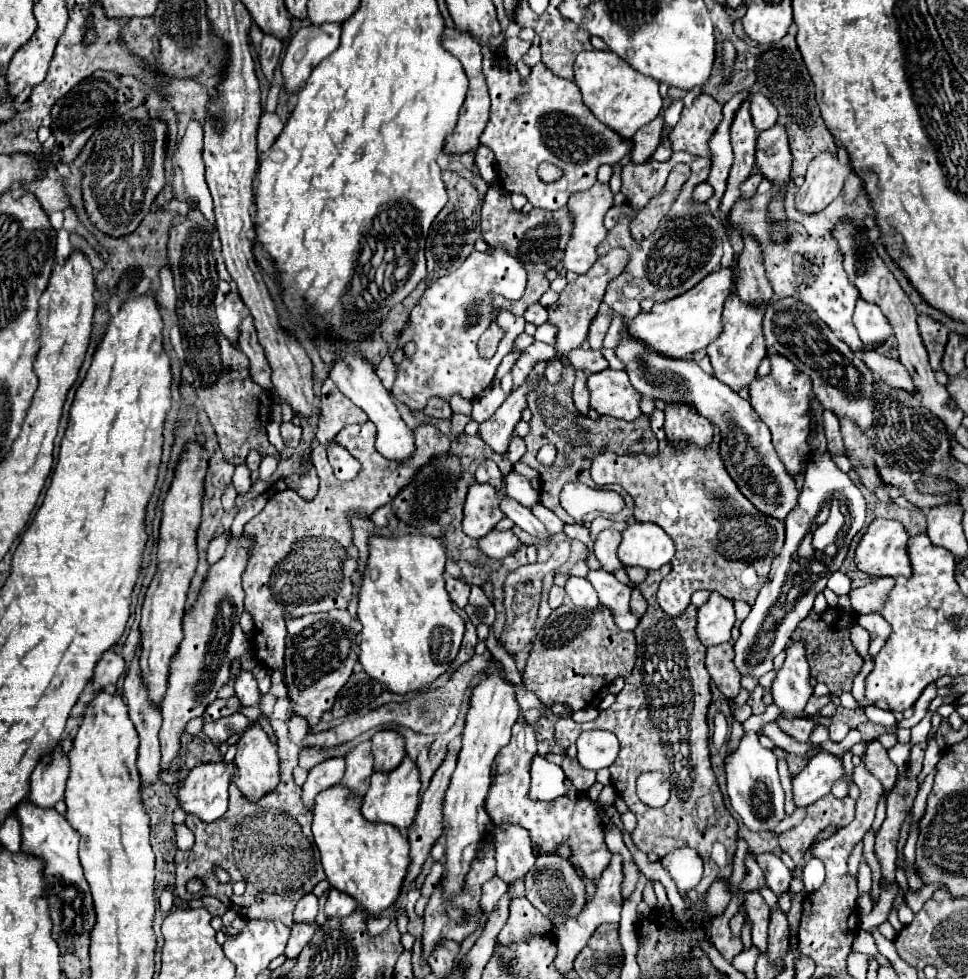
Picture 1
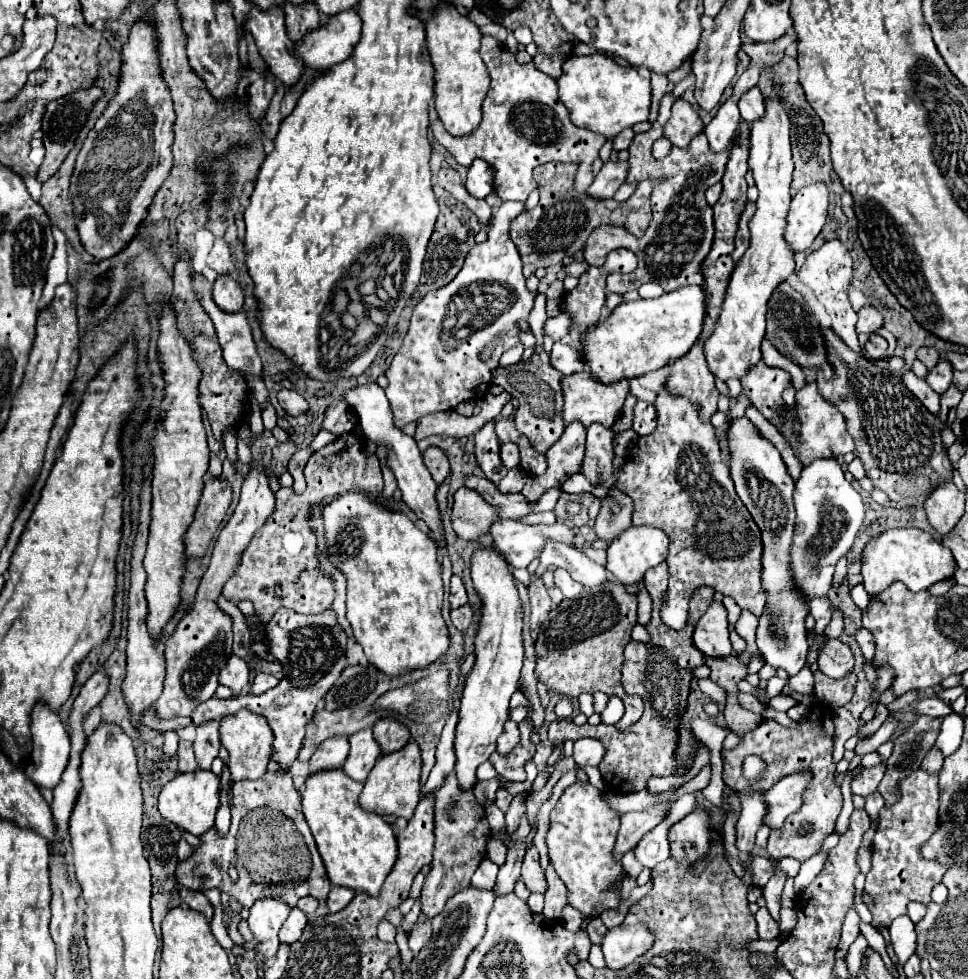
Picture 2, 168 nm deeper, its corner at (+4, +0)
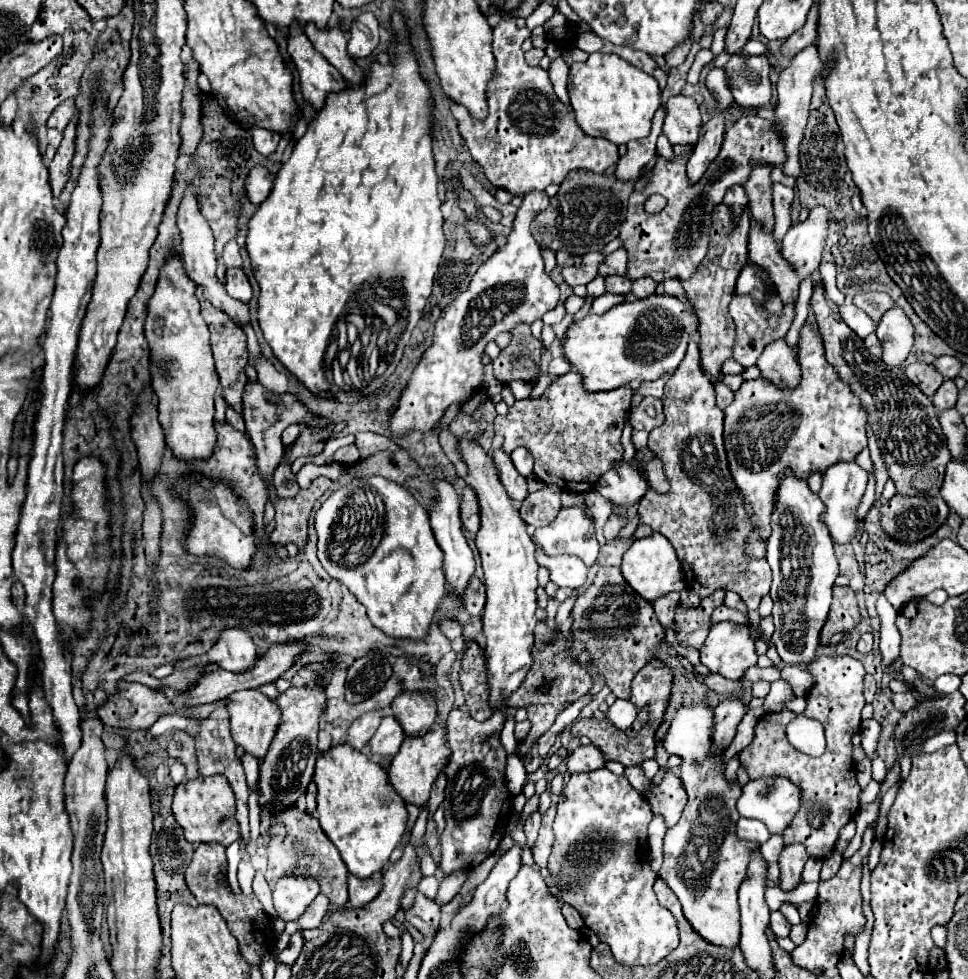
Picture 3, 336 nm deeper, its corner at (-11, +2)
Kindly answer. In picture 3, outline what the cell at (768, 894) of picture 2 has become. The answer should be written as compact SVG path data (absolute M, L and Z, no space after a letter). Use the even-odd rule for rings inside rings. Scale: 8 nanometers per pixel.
M789 844L779 854L779 868L781 868L781 888L787 892L801 880L801 872L809 854L805 852L803 844Z

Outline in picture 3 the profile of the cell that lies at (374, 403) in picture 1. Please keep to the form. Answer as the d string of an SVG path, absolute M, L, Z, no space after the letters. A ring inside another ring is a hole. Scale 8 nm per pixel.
M435 480L433 484L439 492L439 498L435 500L433 510L429 512L431 514L431 528L433 528L433 534L435 534L435 540L437 540L439 548L445 554L443 572L445 572L445 580L447 580L447 586L449 586L449 596L463 606L463 592L465 592L465 588L467 588L467 584L469 584L469 580L475 572L475 560L473 560L473 552L471 552L463 532L461 532L463 526L461 526L461 520L459 520L459 496L457 496L455 488L445 480Z

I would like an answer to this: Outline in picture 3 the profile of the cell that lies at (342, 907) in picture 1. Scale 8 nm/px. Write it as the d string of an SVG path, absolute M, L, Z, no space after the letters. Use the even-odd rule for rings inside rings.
M349 876L349 904L355 908L365 906L377 898L381 888L383 888L381 880L375 880L375 878L359 880L357 876Z

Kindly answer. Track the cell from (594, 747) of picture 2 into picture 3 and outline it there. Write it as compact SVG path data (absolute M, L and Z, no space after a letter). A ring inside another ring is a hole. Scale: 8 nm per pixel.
M579 746L577 750L573 750L567 758L567 770L569 774L575 774L575 772L589 772L589 770L595 770L595 768L603 768L605 766L605 760L603 760L603 754L593 746Z

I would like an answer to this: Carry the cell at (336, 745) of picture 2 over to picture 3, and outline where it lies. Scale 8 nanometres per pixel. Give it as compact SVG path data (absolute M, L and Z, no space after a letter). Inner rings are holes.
M383 708L365 712L363 716L359 716L359 718L351 724L351 728L349 728L347 744L351 744L353 748L361 750L361 748L371 740L371 736L375 734L375 730L379 728L383 716L385 716L385 710L383 710Z

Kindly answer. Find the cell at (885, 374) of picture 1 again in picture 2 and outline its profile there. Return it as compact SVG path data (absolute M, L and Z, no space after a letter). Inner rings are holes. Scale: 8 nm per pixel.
M904 372L902 374L902 382L904 382L904 386L932 412L932 414L938 414L938 410L940 410L940 396L926 384L926 380L922 380L922 378L918 378L914 372Z

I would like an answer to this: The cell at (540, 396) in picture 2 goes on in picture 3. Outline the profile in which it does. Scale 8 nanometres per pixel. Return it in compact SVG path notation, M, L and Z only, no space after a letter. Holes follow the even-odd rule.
M519 324L509 332L509 346L493 360L497 380L535 380L541 370L541 342L533 338L529 324Z

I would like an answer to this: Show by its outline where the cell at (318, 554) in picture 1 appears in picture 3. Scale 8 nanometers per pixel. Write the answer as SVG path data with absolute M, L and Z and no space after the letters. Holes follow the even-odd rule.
M319 476L311 482L307 490L299 490L293 498L279 500L279 504L275 504L277 528L271 534L271 540L281 546L285 546L287 542L293 542L299 548L303 548L305 538L307 538L309 512L313 510L315 500L325 494L329 484L331 484L329 478Z

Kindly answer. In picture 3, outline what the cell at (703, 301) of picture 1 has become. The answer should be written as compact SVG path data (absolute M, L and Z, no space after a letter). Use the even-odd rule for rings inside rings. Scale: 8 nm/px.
M653 294L643 300L627 300L601 316L587 314L583 320L573 322L561 340L563 358L583 378L587 392L619 388L633 380L651 382L675 372L697 328L699 322L689 302L667 294Z

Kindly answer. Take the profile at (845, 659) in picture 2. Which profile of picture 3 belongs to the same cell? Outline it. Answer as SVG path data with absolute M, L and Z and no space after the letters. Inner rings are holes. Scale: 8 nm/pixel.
M821 656L809 662L807 672L813 676L813 686L807 692L807 708L803 716L813 718L823 724L827 750L823 756L813 758L795 750L787 736L785 726L795 720L789 710L769 712L755 726L753 742L739 752L741 764L745 764L749 778L757 780L763 776L784 776L801 790L801 806L793 822L783 832L785 844L805 844L807 854L813 858L825 858L839 836L839 830L857 814L859 810L859 784L855 778L855 764L851 758L851 736L859 732L863 700L863 676L865 668L859 660L851 656Z

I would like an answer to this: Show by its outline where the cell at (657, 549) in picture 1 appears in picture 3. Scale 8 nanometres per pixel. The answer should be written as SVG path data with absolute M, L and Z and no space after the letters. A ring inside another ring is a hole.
M657 532L653 536L649 536L649 538L641 538L641 540L635 540L631 544L631 548L623 556L621 574L627 580L627 584L639 596L643 596L647 602L655 602L657 598L661 598L661 596L665 596L669 592L681 592L685 588L683 574L681 574L681 564L679 564L677 556L675 556L675 550Z

